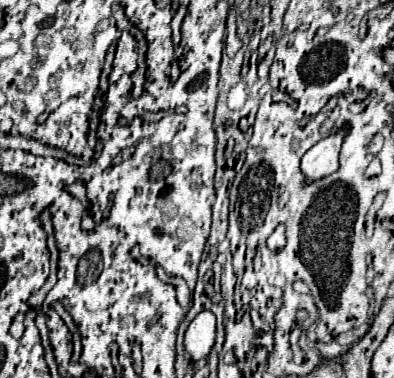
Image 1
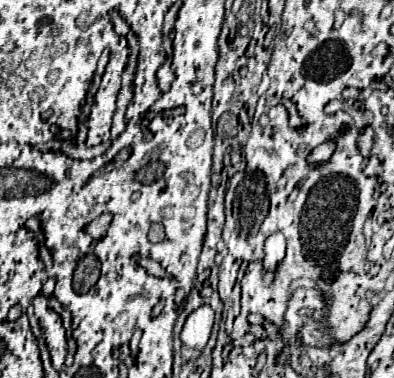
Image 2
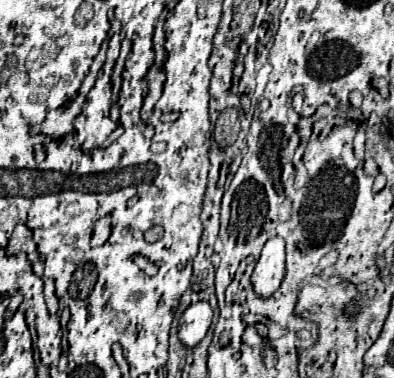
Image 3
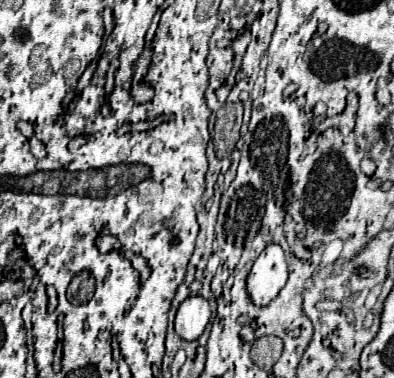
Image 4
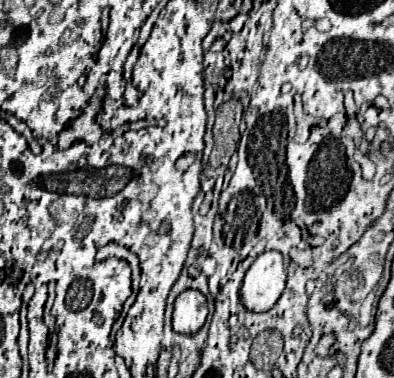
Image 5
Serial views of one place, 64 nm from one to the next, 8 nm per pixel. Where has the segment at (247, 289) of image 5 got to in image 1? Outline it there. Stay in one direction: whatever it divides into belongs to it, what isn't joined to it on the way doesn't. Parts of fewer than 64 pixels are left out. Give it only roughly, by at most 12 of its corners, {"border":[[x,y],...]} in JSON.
{"border":[[284,224],[268,238],[268,248],[282,248],[286,244]]}

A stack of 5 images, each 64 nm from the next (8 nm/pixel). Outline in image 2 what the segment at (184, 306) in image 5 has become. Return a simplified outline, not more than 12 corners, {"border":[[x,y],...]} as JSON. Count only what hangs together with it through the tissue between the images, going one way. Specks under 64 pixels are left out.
{"border":[[210,306],[194,310],[184,328],[182,344],[202,352],[214,326]]}

